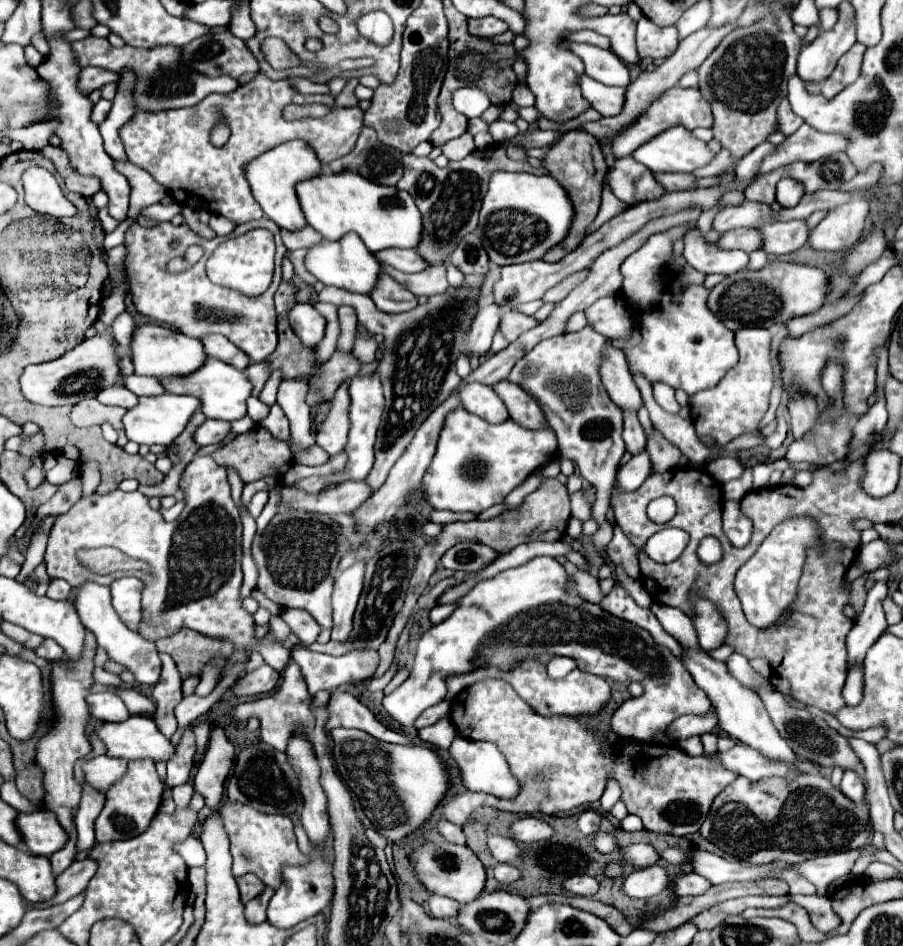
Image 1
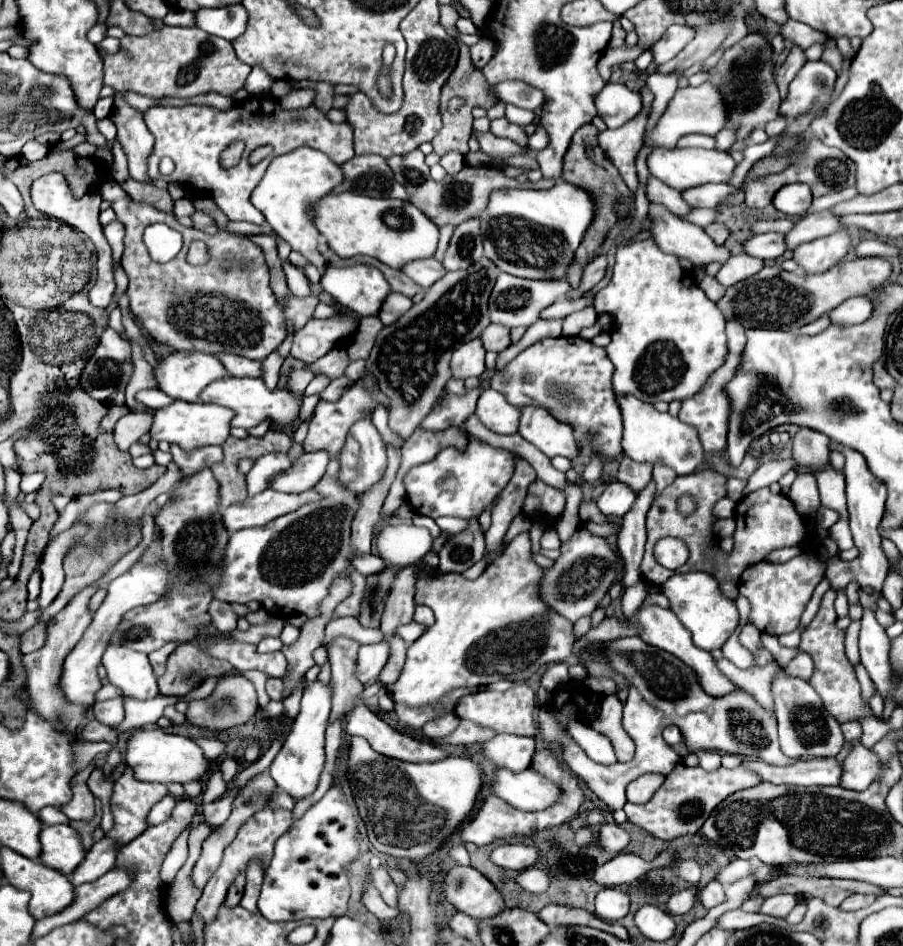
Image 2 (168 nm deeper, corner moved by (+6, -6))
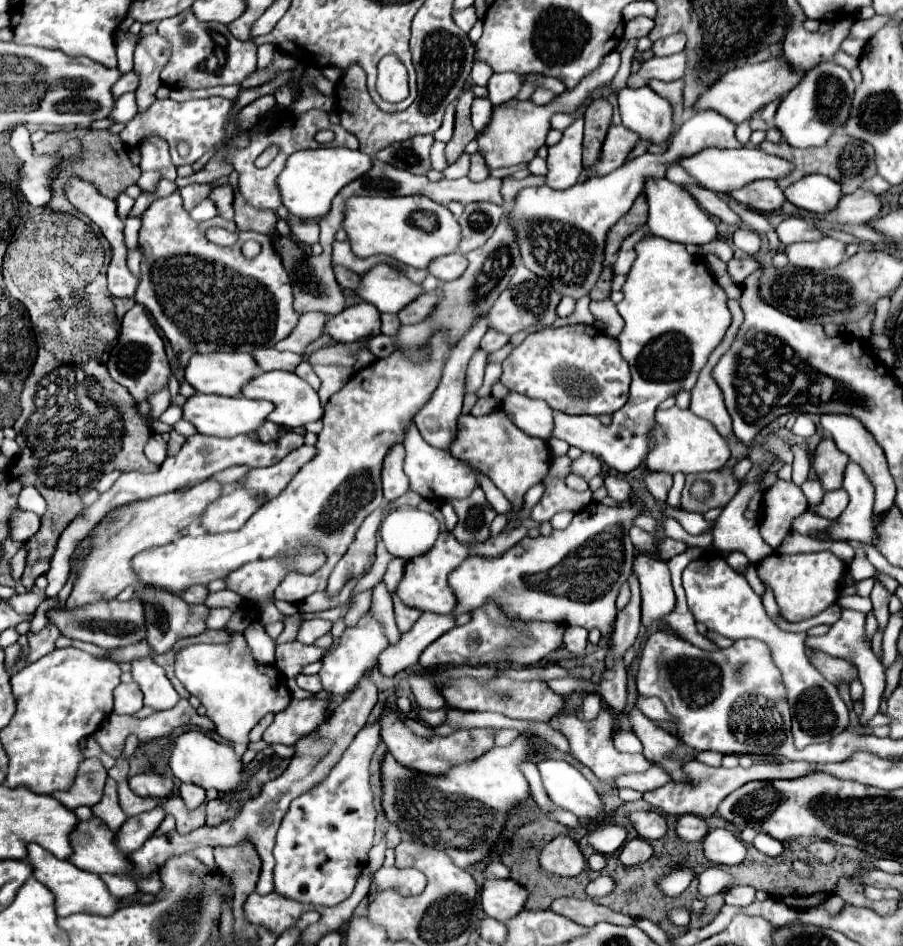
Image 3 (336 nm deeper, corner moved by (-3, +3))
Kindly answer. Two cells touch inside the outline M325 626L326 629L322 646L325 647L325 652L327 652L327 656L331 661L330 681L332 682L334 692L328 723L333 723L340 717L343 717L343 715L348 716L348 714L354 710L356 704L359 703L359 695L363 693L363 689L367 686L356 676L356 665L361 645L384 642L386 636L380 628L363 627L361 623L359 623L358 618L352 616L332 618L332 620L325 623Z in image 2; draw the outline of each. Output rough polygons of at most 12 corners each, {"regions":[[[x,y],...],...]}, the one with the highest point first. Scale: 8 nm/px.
{"regions":[[[352,616],[325,623],[324,647],[339,637],[361,645],[386,638],[380,628],[363,627]],[[360,643],[325,647],[334,692],[328,723],[348,716],[367,686],[356,676]]]}

